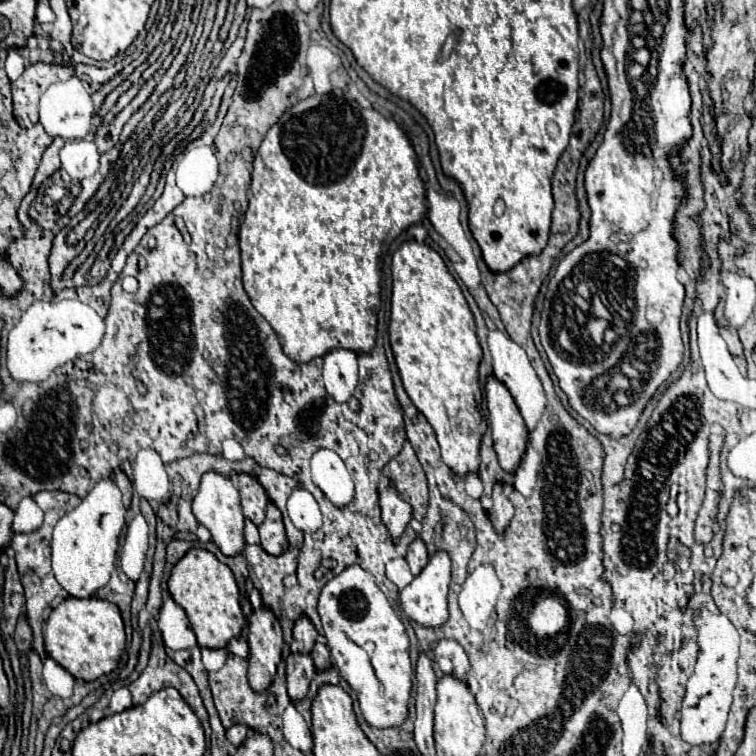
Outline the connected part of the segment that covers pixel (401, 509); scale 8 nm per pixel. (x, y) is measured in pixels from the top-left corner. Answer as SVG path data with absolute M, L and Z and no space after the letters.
M388 486L386 490L380 490L380 508L382 508L382 522L390 530L394 542L398 542L408 522L412 520L412 506L404 502L392 486Z

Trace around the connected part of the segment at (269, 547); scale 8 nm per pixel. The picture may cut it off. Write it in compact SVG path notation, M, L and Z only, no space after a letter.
M272 502L268 504L266 518L260 524L260 546L268 554L276 554L276 556L282 554L284 548L288 546L284 522L282 522L282 514L280 514L280 510Z

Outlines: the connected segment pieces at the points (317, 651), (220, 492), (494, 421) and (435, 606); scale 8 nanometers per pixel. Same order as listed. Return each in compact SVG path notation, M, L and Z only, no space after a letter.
M316 642L316 644L314 644L314 648L312 648L312 658L314 658L314 666L316 666L318 670L324 670L324 668L328 668L328 666L332 664L330 652L328 652L326 644L322 644L322 642Z
M214 470L206 472L200 480L200 488L198 488L198 494L192 502L192 510L194 510L194 516L198 518L198 522L210 530L212 540L226 556L236 556L244 550L244 544L246 544L244 542L244 514L240 508L238 490L230 482L228 476L214 472Z
M494 374L486 380L486 402L490 412L490 430L494 448L498 454L498 462L504 470L516 470L526 444L528 444L528 428L524 418L506 386L494 378Z
M438 550L434 556L430 556L422 572L400 592L400 604L404 614L424 626L442 626L448 620L448 602L446 602L448 584L450 584L450 556L448 552Z

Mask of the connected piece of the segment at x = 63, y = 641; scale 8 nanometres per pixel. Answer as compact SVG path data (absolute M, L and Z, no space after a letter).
M68 596L58 604L44 624L46 652L74 678L96 680L112 672L124 650L124 624L116 604L102 598L74 598Z

